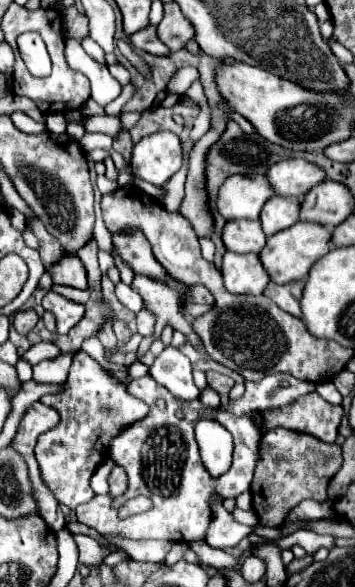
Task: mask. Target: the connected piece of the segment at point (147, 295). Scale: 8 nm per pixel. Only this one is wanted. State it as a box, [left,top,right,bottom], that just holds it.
[132,276,201,349]

